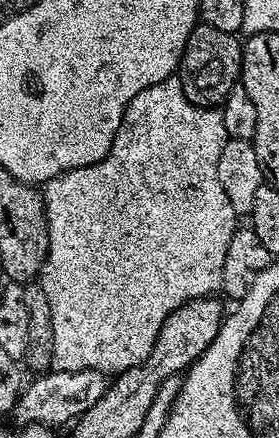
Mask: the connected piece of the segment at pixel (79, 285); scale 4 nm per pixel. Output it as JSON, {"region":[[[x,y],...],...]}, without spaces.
{"region":[[[173,74],[142,90],[126,106],[124,117],[120,123],[118,134],[110,146],[108,156],[97,164],[82,166],[78,170],[64,172],[55,176],[43,185],[42,195],[48,219],[48,257],[44,263],[44,271],[38,277],[38,283],[44,289],[50,302],[50,318],[52,319],[52,368],[57,372],[77,372],[78,370],[94,370],[105,374],[119,374],[128,368],[140,367],[151,354],[155,339],[158,338],[166,318],[174,310],[178,310],[190,299],[211,296],[221,291],[222,262],[226,262],[226,246],[230,246],[230,238],[238,227],[238,214],[234,206],[230,206],[230,198],[226,198],[226,190],[222,190],[222,182],[218,182],[218,158],[222,155],[222,146],[229,140],[224,125],[224,114],[219,107],[203,108],[198,106],[186,94],[184,83],[179,75]]]}

